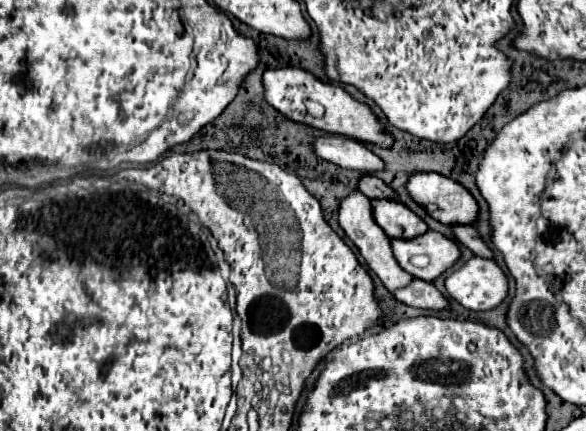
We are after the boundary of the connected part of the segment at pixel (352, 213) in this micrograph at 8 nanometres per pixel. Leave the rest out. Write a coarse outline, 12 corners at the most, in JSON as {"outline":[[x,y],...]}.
{"outline":[[361,191],[339,207],[339,225],[393,293],[413,275],[393,257]]}

